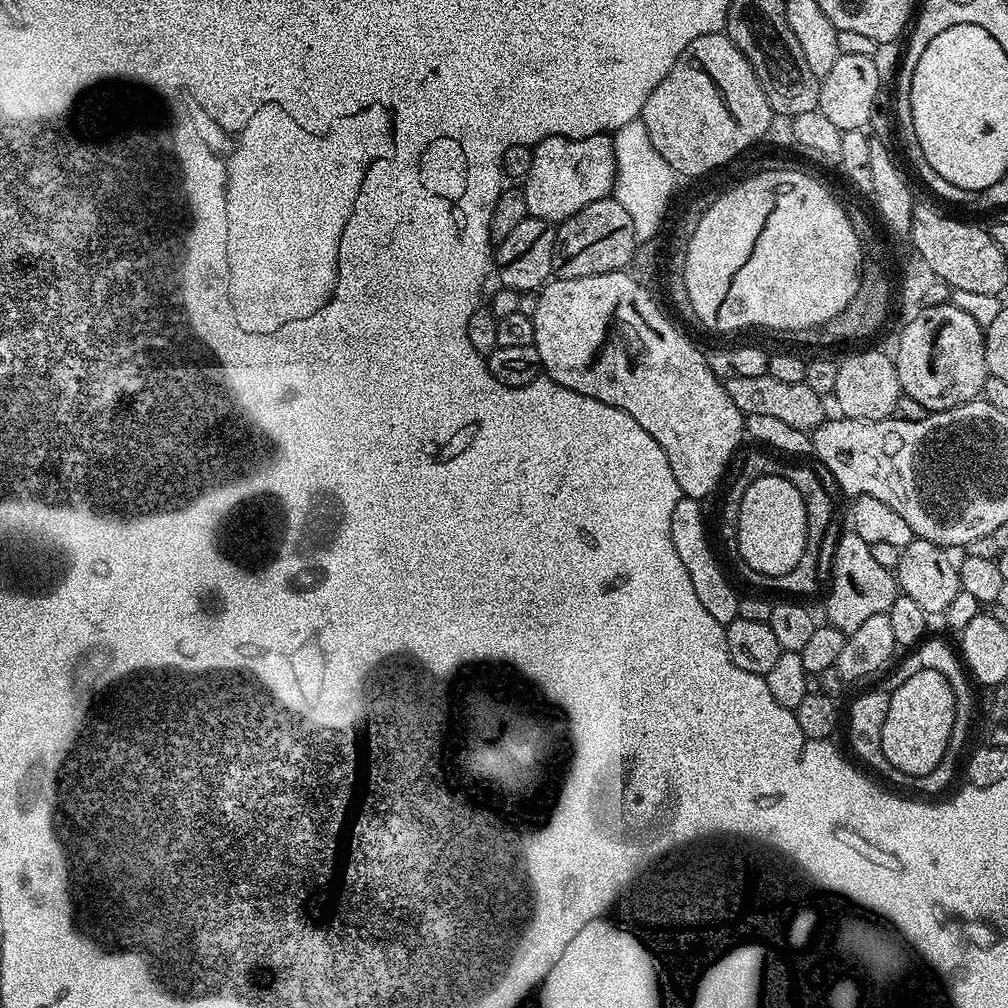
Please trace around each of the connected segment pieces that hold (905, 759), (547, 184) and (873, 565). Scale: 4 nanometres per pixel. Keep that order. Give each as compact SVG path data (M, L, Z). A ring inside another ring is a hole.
M936 669L922 670L921 673L911 675L898 690L894 690L890 696L889 710L886 722L882 727L881 753L886 756L886 761L894 770L910 776L922 776L930 774L946 754L950 742L951 731L955 720L955 696L951 690L951 684Z
M594 134L590 138L566 138L565 136L547 136L532 148L530 174L522 181L522 191L526 198L529 217L547 220L556 226L568 220L582 206L590 206L590 202L607 200L613 195L616 187L616 155L612 145L613 137L608 134Z
M854 530L836 544L836 557L832 560L832 585L828 588L828 601L824 604L827 623L833 624L845 634L858 630L875 615L888 612L898 595L898 585L893 569L880 565L874 554L870 554L870 544Z

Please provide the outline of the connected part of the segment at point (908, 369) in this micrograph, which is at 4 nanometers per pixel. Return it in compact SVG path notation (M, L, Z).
M951 302L921 307L917 316L898 332L900 342L894 359L903 395L928 409L929 413L945 412L977 399L984 391L984 379L990 375L984 353L985 329L966 312Z

